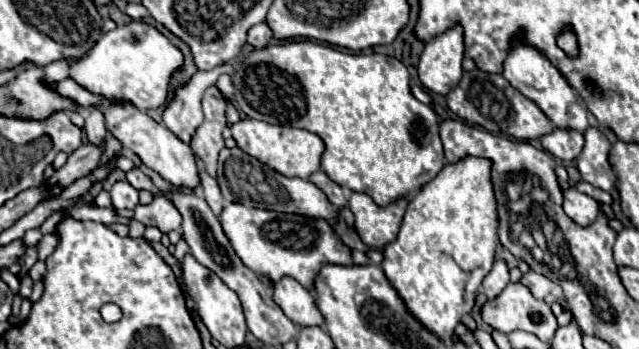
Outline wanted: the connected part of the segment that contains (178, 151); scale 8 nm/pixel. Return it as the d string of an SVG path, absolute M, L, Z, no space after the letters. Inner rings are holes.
M66 79L66 81L60 81L56 85L52 85L60 95L64 97L70 97L74 99L78 105L82 107L100 107L100 111L104 113L106 117L106 127L108 131L130 151L134 151L142 163L150 169L154 169L156 173L160 173L170 185L174 187L186 187L186 189L198 189L200 187L200 173L198 173L198 167L196 167L196 155L192 153L190 145L180 141L170 129L166 129L162 123L156 123L152 117L148 117L144 111L136 109L134 105L130 103L116 103L116 101L110 101L110 99L104 99L104 97L98 97L90 91L86 91L84 87L80 87L76 81L72 79Z

